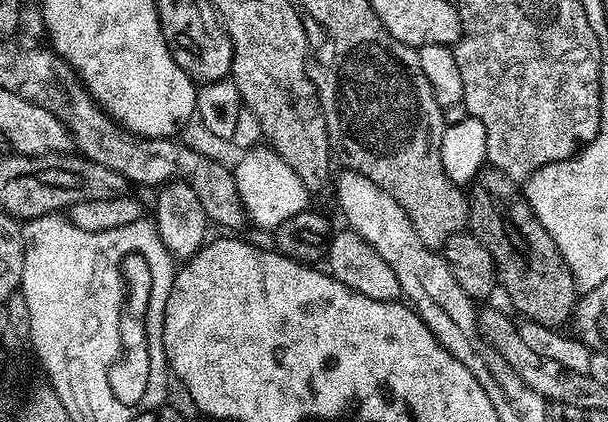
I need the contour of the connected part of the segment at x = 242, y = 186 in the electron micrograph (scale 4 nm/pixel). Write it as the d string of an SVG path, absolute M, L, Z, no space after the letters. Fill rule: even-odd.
M258 144L245 151L238 163L233 163L234 183L242 206L246 209L246 217L255 222L260 229L273 232L288 216L296 216L296 212L307 209L311 205L311 191L307 190L300 176L269 145Z

